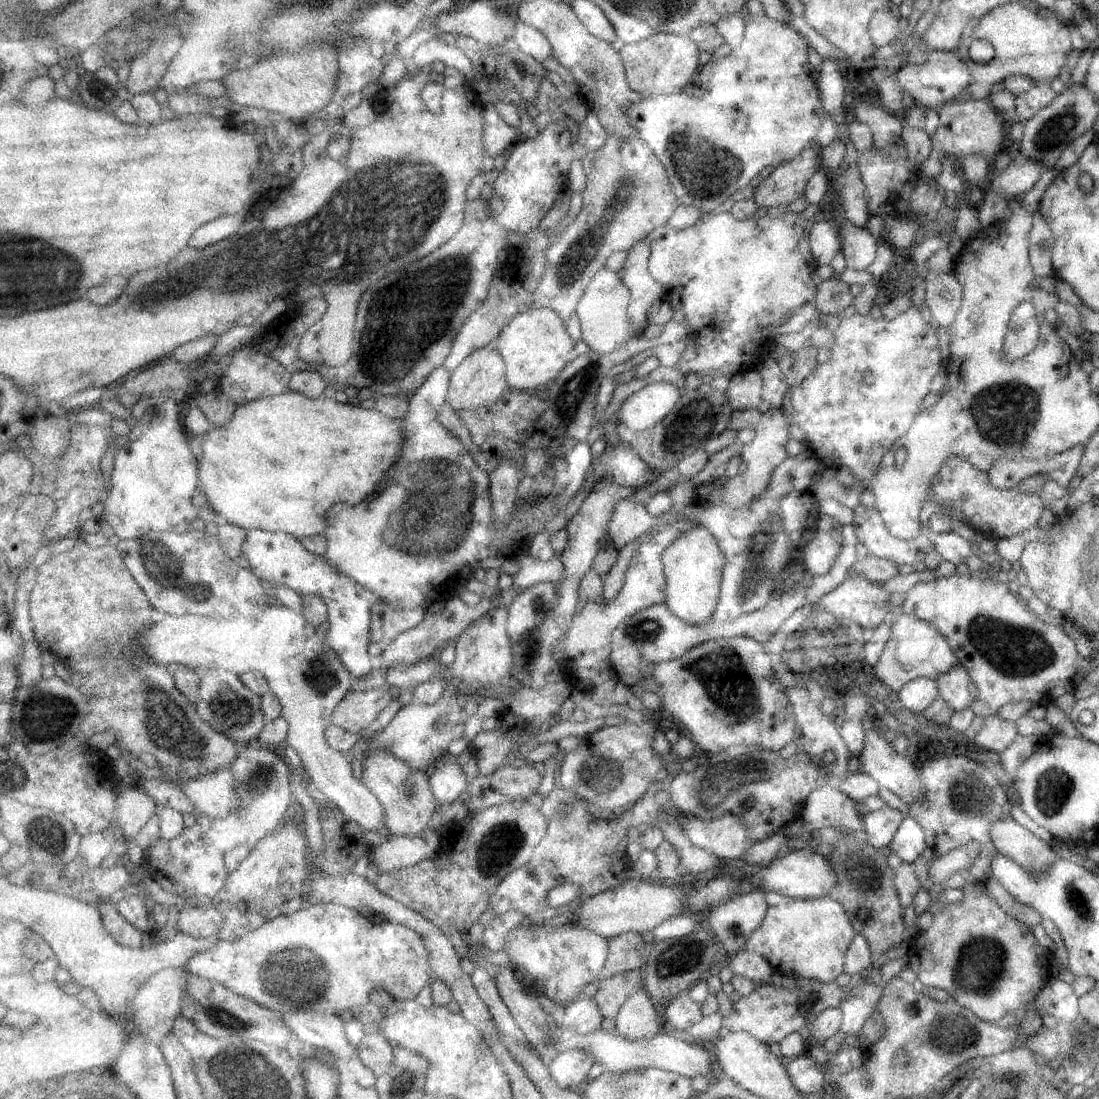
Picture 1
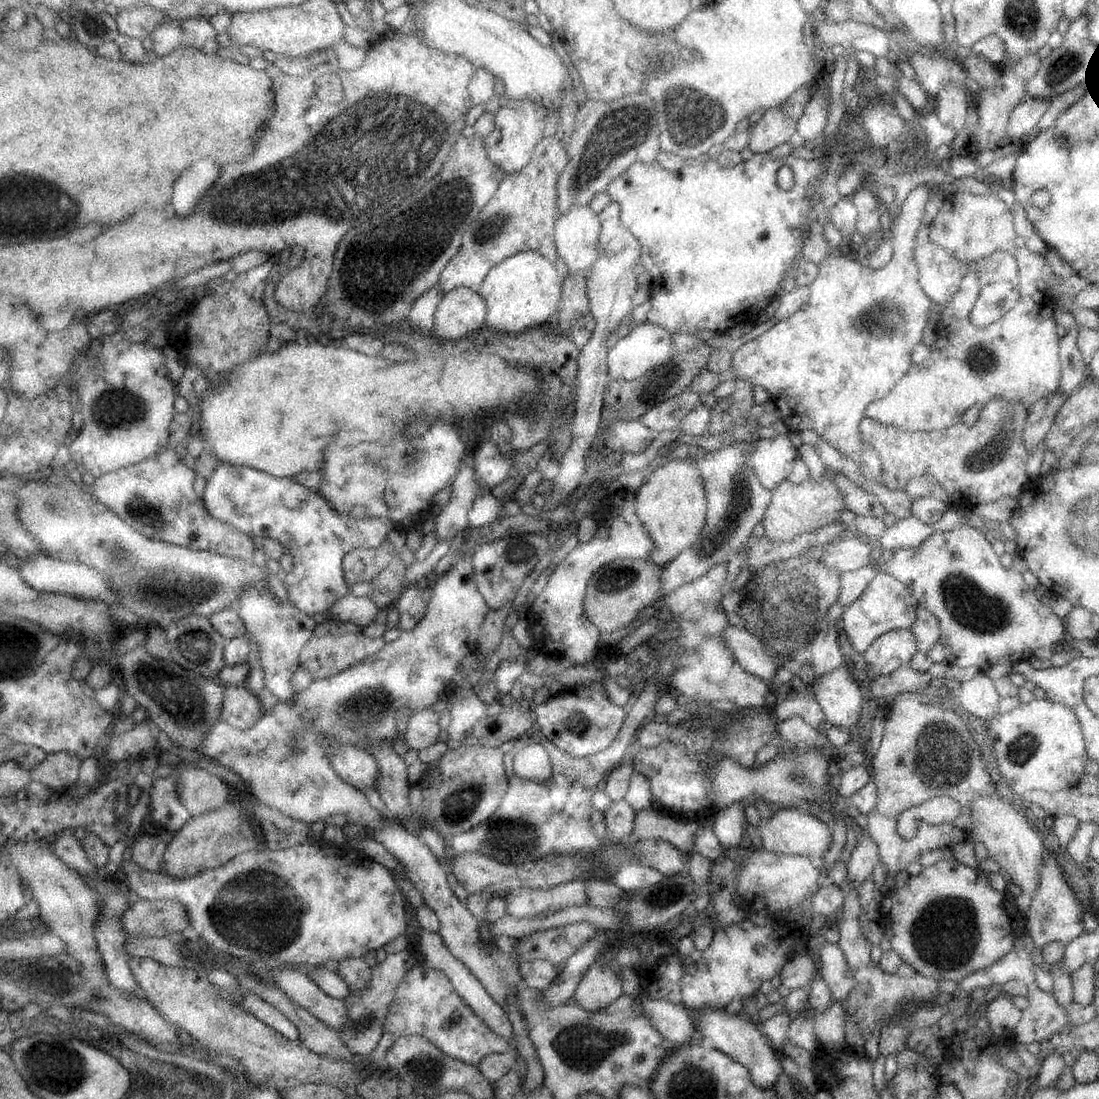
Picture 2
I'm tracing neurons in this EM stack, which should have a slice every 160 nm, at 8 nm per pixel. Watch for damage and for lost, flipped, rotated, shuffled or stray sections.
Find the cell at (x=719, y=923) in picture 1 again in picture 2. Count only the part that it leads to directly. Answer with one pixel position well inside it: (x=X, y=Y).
(x=732, y=828)

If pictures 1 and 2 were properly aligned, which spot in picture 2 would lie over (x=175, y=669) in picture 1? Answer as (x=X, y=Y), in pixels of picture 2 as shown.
(x=146, y=604)

